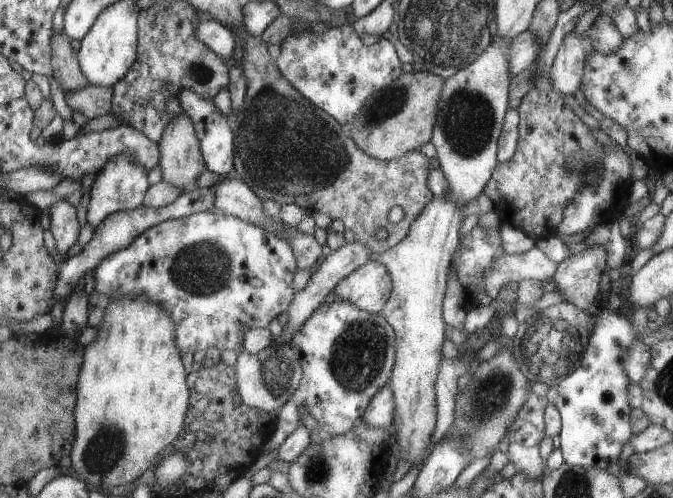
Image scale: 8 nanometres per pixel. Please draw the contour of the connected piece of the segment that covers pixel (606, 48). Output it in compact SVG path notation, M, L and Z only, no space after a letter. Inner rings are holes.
M605 13L597 15L583 34L590 42L593 51L601 54L615 52L621 44L622 36L612 23L612 18Z

